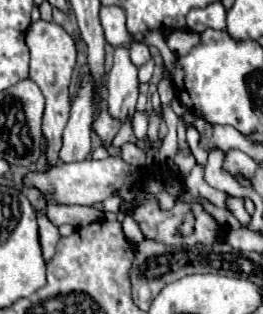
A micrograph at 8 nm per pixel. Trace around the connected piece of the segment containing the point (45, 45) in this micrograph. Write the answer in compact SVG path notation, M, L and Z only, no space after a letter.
M37 20L27 30L27 46L31 50L31 72L29 78L41 88L45 96L45 114L43 114L43 136L47 140L45 144L45 156L51 166L57 166L59 160L59 148L61 148L61 134L69 118L69 82L75 68L75 42L73 38L55 22Z

